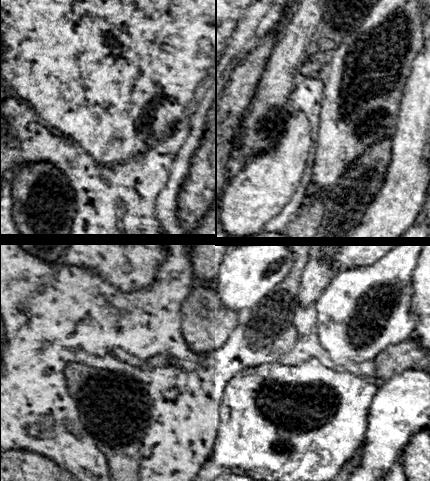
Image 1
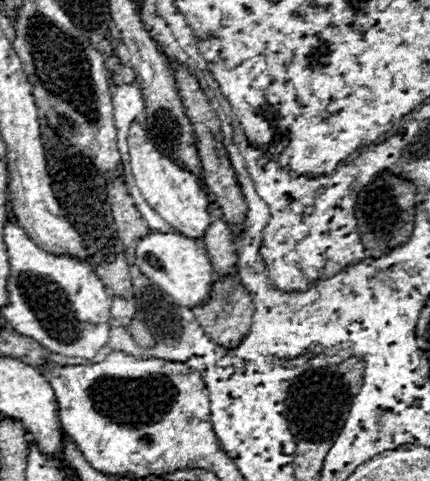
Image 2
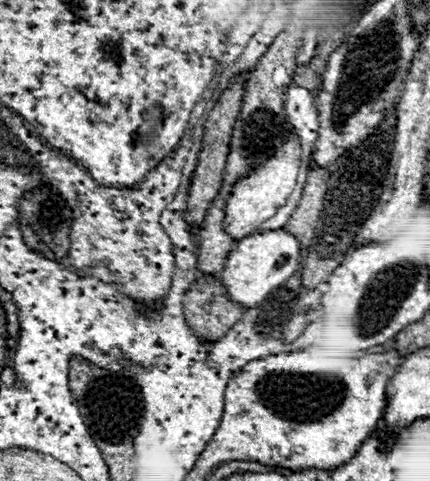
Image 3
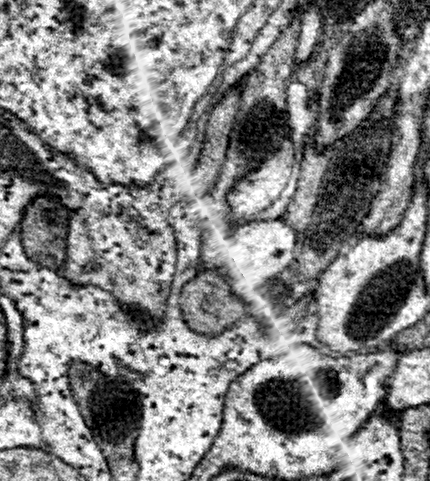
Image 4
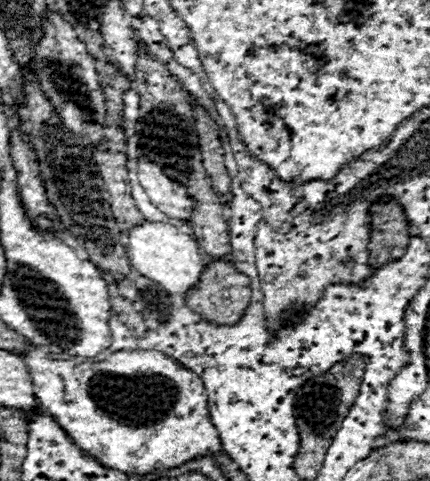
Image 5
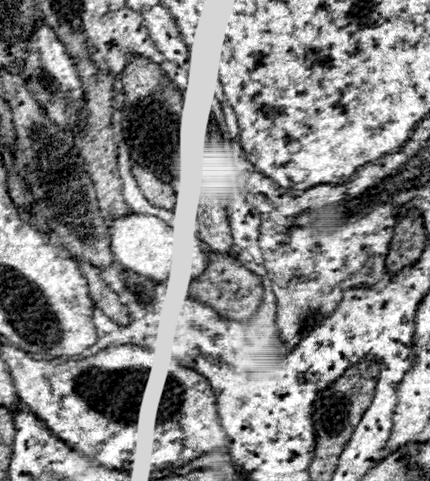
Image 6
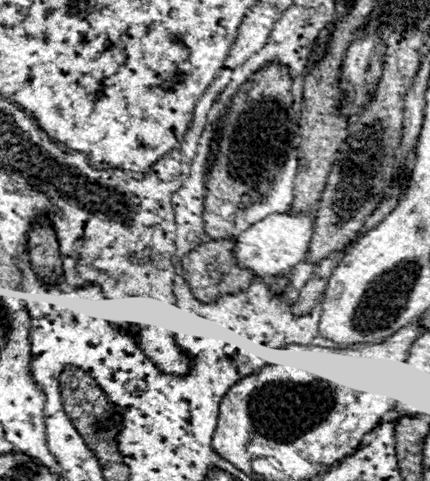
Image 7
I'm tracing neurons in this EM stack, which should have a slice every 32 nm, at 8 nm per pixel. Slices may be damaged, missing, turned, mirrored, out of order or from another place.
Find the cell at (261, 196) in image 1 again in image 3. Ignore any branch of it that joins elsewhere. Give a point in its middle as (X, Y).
(256, 197)

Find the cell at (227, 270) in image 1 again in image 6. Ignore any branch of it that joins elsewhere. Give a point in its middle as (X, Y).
(144, 244)

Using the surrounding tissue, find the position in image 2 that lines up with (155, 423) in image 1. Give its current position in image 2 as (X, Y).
(277, 419)

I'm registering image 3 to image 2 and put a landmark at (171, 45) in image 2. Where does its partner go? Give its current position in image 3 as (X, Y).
(252, 45)

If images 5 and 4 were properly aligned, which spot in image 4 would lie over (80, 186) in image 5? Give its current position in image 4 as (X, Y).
(347, 180)

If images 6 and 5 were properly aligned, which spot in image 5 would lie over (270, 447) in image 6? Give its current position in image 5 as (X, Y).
(259, 441)

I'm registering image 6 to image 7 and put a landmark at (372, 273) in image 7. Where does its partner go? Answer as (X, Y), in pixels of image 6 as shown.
(40, 281)

